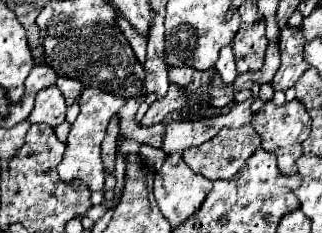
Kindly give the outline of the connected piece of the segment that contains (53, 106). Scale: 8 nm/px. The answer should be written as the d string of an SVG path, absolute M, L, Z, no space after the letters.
M53 86L53 90L41 90L41 94L37 94L35 108L27 120L31 124L47 124L47 126L55 128L65 120L65 112L67 112L65 100L63 100L59 88Z

